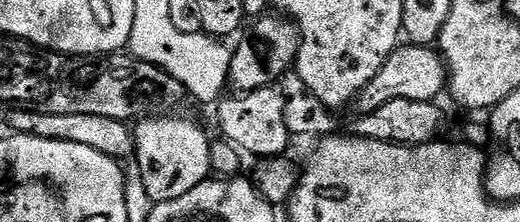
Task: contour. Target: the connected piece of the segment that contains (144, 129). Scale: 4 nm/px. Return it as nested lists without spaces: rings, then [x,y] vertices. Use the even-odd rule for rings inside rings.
[[[184,117],[146,119],[137,122],[134,127],[134,163],[140,170],[140,183],[153,204],[174,201],[205,183],[212,175],[210,138],[202,128],[180,118]]]

